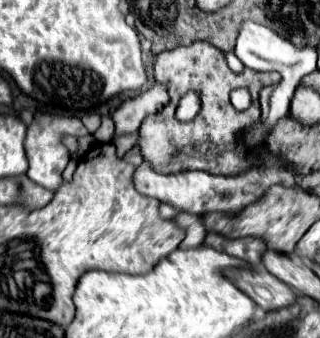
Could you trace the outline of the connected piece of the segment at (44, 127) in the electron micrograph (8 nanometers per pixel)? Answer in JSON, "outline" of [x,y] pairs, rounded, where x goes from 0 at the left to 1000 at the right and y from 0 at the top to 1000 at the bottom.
{"outline":[[[109,334],[103,364],[84,382],[84,405],[78,405],[78,453],[91,470],[91,506],[84,524],[103,530],[116,547],[134,547],[147,559],[178,559],[197,530],[191,512],[216,482],[216,447],[197,429],[197,399],[278,399],[278,388],[266,382],[266,370],[253,364],[247,346],[203,346],[203,340],[159,340],[159,334]]]}

